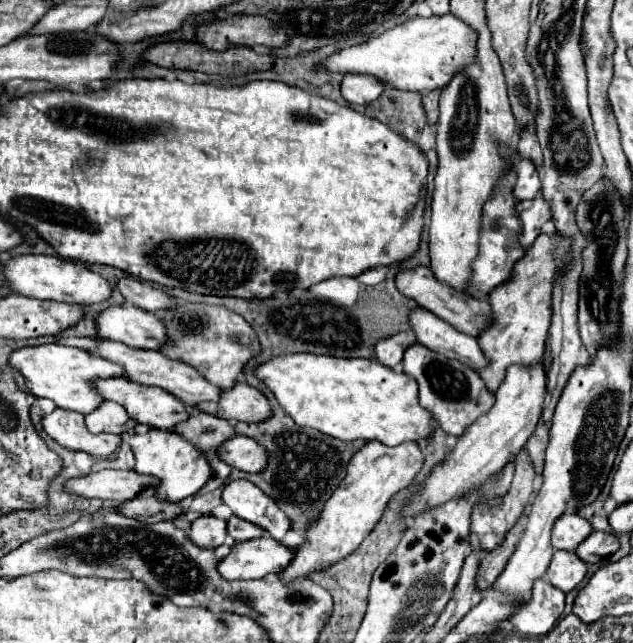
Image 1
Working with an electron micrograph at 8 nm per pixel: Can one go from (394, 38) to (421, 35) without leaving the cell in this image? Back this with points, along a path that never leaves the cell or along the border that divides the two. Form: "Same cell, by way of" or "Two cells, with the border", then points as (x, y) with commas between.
Same cell, by way of (407, 36)

